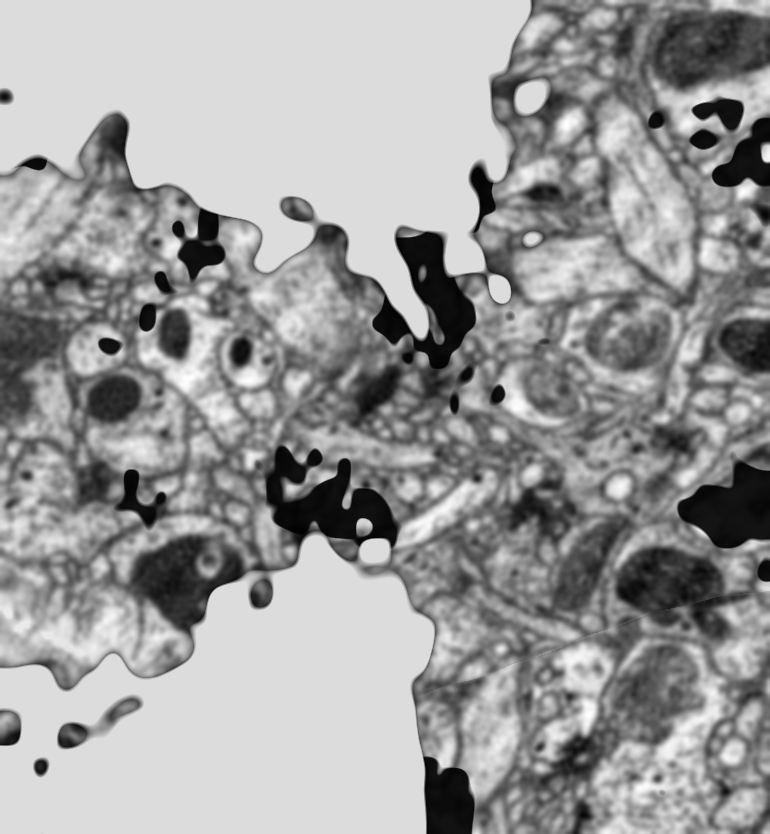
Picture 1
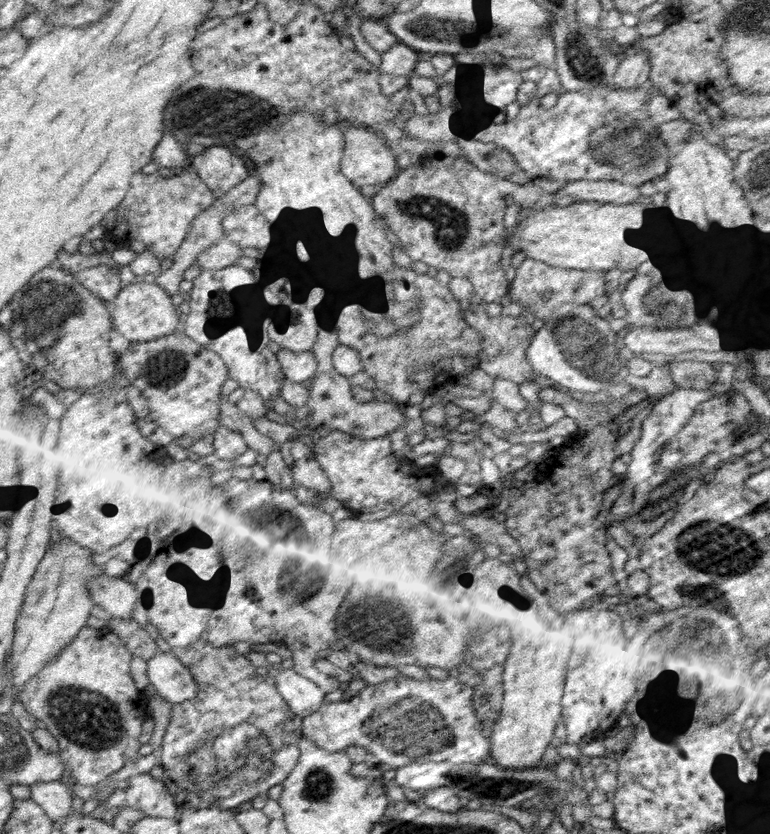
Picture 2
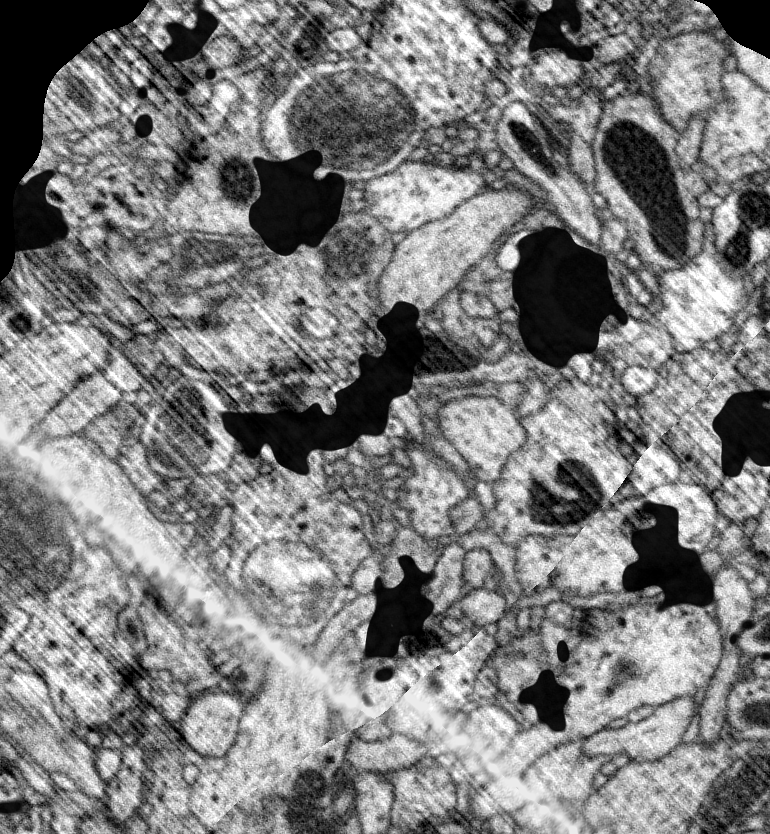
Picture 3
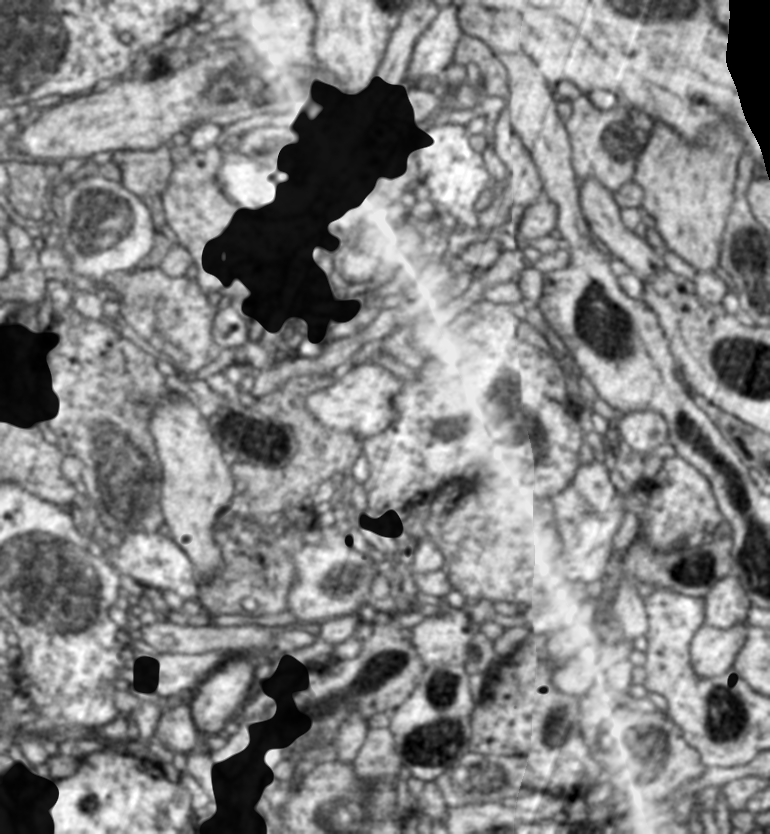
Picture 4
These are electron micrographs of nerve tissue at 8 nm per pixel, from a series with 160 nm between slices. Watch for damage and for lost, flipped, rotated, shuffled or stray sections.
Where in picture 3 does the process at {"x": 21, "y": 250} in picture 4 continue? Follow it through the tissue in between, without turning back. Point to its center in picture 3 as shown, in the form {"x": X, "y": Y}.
{"x": 337, "y": 266}

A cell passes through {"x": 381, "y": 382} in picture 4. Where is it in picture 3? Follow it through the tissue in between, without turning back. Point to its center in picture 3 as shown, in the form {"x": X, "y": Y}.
{"x": 486, "y": 430}

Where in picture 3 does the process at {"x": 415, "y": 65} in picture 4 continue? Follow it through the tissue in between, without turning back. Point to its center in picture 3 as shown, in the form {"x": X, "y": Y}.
{"x": 374, "y": 797}

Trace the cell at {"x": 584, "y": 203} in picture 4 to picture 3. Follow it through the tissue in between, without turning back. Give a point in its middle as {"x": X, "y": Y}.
{"x": 654, "y": 737}

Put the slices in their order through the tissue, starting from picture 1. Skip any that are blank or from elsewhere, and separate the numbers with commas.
1, 2, 3, 4

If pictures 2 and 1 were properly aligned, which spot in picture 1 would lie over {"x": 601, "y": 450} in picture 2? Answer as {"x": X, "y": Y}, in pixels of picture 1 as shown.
{"x": 548, "y": 481}

